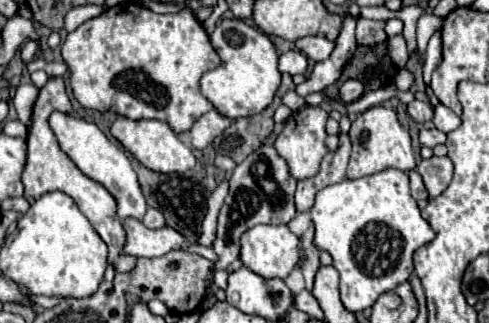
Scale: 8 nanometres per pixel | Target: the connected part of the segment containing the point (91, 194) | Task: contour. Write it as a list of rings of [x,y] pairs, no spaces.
[[[62,78],[56,80],[48,80],[38,94],[38,100],[34,104],[32,110],[32,126],[28,130],[26,142],[28,142],[28,160],[26,160],[26,168],[22,172],[22,184],[26,188],[26,196],[30,198],[40,198],[46,192],[54,192],[60,190],[68,196],[72,196],[72,200],[78,204],[80,212],[90,220],[90,224],[94,226],[94,230],[100,234],[100,238],[108,244],[108,262],[114,266],[114,270],[118,274],[122,272],[132,272],[136,266],[136,256],[124,254],[124,244],[126,244],[126,232],[122,226],[122,218],[116,214],[116,200],[114,196],[96,180],[88,178],[86,174],[82,174],[76,164],[60,150],[50,126],[48,126],[48,116],[50,112],[60,110],[60,112],[70,112],[70,100],[66,96],[64,90],[64,82]]]

